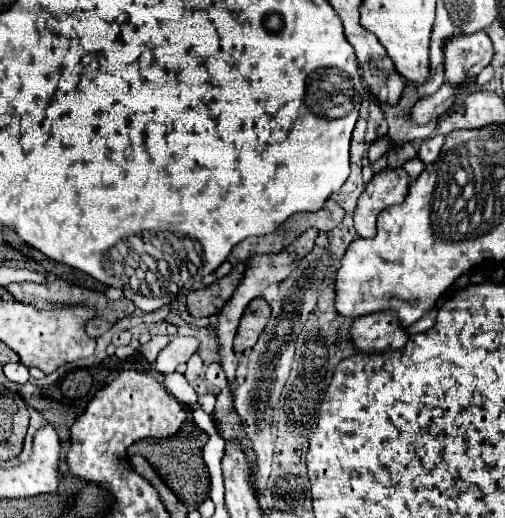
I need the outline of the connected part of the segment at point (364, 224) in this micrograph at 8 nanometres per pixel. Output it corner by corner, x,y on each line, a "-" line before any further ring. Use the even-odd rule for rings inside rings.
387,168
371,178
359,196
355,210
355,230
363,238
375,236
375,220
381,210
391,204
401,204
409,194
409,176
403,168

